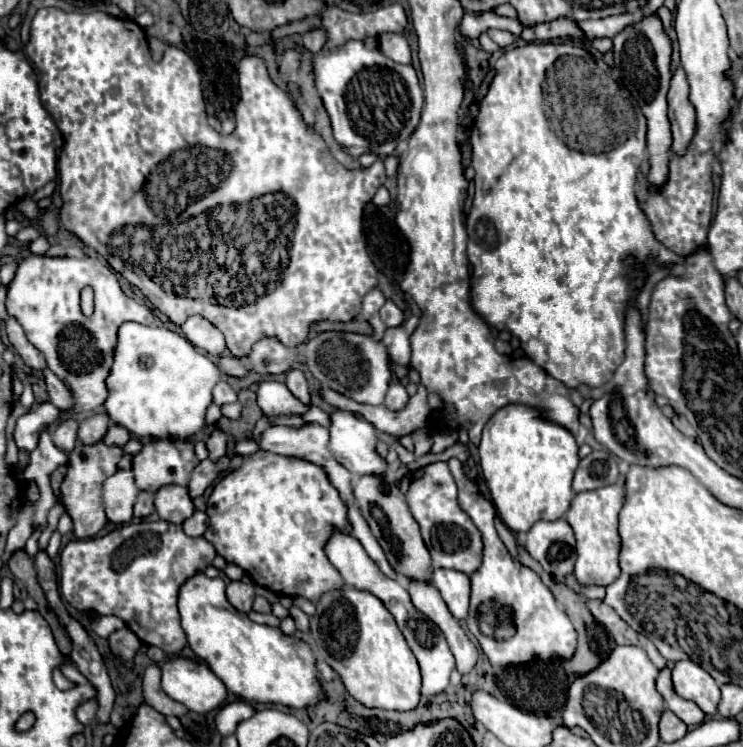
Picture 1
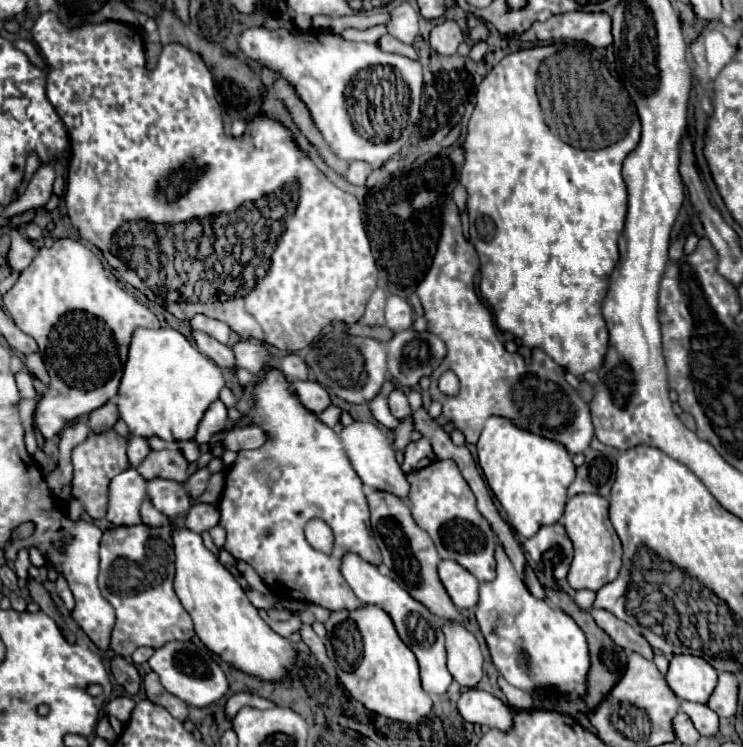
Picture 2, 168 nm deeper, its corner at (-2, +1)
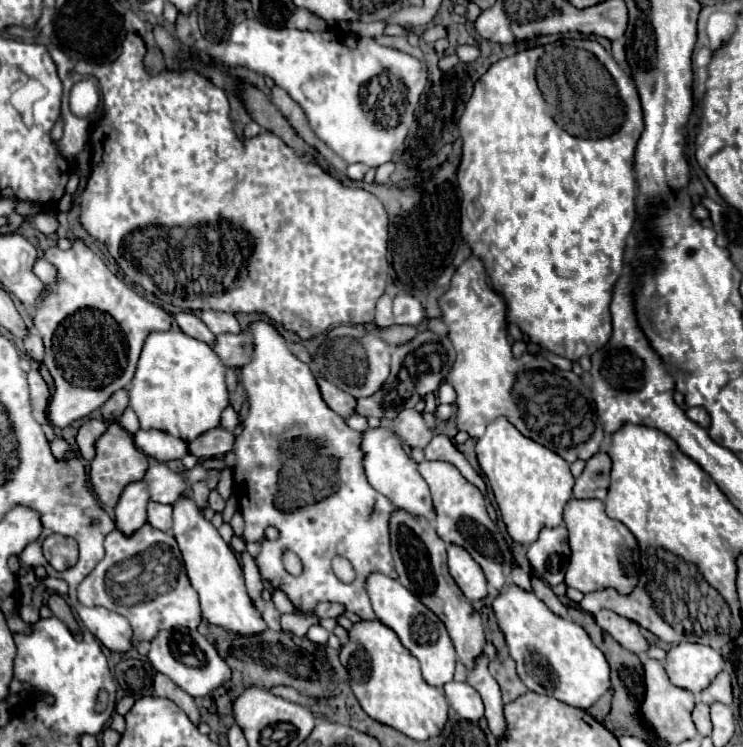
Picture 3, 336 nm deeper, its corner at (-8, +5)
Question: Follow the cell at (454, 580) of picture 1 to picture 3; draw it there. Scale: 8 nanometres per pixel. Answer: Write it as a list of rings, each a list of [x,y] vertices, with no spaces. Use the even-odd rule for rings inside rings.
[[[449,545],[447,553],[449,553],[449,571],[457,581],[459,589],[463,591],[463,595],[469,601],[485,599],[489,593],[487,581],[477,561],[473,561],[473,557],[469,557],[469,553],[465,553],[465,549],[461,549],[459,545]]]

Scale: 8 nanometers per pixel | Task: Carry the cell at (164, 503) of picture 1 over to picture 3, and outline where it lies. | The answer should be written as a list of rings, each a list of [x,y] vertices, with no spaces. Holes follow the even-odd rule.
[[[157,463],[149,467],[145,473],[145,481],[149,485],[151,501],[165,503],[165,505],[173,505],[187,487],[185,479],[179,473],[171,471],[165,463]]]

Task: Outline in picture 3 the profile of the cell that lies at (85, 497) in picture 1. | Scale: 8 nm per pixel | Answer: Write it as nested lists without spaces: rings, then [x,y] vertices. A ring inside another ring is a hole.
[[[111,423],[103,433],[103,437],[97,441],[97,455],[91,461],[91,471],[89,471],[91,487],[103,505],[115,507],[123,489],[129,483],[141,481],[147,467],[149,467],[147,455],[133,443],[133,437],[119,423]]]

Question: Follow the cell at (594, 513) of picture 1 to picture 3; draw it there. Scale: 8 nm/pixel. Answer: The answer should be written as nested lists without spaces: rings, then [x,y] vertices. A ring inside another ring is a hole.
[[[569,499],[565,505],[565,527],[569,531],[571,563],[565,575],[569,587],[581,593],[599,589],[615,589],[621,595],[629,595],[639,581],[639,545],[635,535],[621,523],[605,513],[605,505],[597,499]]]

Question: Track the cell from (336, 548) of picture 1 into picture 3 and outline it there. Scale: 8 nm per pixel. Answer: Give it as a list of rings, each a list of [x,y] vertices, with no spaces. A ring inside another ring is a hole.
[[[373,573],[367,579],[367,593],[373,603],[373,611],[377,615],[377,621],[393,629],[403,643],[403,647],[419,661],[423,679],[433,685],[433,687],[443,687],[445,683],[453,681],[455,673],[455,663],[457,663],[457,653],[453,649],[453,643],[449,639],[449,633],[441,619],[429,611],[417,597],[413,597],[399,581],[383,575],[383,573]]]

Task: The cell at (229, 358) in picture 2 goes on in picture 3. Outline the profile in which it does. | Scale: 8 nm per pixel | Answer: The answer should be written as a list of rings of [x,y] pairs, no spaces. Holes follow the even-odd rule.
[[[173,313],[173,321],[179,325],[179,329],[183,333],[187,333],[189,337],[195,337],[199,341],[205,341],[209,345],[213,345],[215,335],[207,329],[207,325],[195,315],[195,313]]]

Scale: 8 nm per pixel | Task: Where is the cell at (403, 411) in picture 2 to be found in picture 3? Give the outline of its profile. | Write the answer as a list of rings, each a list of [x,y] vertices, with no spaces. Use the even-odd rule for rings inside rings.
[[[403,409],[397,419],[393,421],[393,433],[409,445],[409,447],[427,447],[427,443],[433,437],[433,431],[425,425],[423,415],[417,413],[415,409]]]

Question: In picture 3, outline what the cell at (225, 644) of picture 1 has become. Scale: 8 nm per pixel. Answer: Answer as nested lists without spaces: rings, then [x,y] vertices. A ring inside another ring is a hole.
[[[179,497],[173,503],[173,527],[171,527],[177,545],[183,555],[183,563],[187,569],[187,575],[191,579],[191,585],[199,593],[201,601],[201,613],[209,623],[215,623],[227,631],[239,633],[239,635],[251,635],[261,633],[267,629],[265,621],[253,607],[247,589],[241,565],[231,549],[229,543],[221,539],[217,529],[211,521],[207,521],[201,515],[201,509],[195,505],[189,497]]]

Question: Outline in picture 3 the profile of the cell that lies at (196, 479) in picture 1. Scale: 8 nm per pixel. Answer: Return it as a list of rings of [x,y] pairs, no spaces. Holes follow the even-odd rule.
[[[205,481],[195,483],[195,485],[193,485],[193,499],[195,499],[195,503],[197,503],[201,509],[207,507],[207,497],[209,497],[209,487],[207,487],[207,483],[205,483]]]

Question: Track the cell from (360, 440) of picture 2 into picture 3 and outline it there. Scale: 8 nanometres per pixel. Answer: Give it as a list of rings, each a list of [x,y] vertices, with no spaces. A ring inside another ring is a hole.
[[[383,427],[369,429],[363,433],[361,449],[365,451],[365,473],[369,483],[379,493],[383,493],[397,509],[405,509],[409,515],[433,521],[433,501],[429,495],[429,485],[421,477],[417,463],[403,451],[399,437]]]

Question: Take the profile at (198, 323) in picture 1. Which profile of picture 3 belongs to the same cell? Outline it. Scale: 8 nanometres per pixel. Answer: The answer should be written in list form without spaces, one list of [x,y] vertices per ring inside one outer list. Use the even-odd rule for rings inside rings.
[[[209,309],[209,311],[201,313],[201,319],[215,335],[219,335],[219,333],[241,333],[241,327],[239,327],[233,313],[223,313],[223,311]]]

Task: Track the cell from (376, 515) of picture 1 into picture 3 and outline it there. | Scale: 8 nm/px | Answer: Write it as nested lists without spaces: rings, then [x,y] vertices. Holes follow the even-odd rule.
[[[403,509],[393,511],[389,531],[399,583],[407,587],[425,607],[429,607],[445,623],[455,651],[459,655],[459,661],[469,669],[469,665],[473,665],[473,661],[477,661],[477,657],[483,653],[485,633],[479,613],[465,599],[465,595],[461,593],[447,569],[447,545],[437,537],[433,523],[429,523],[423,517],[413,517]]]

